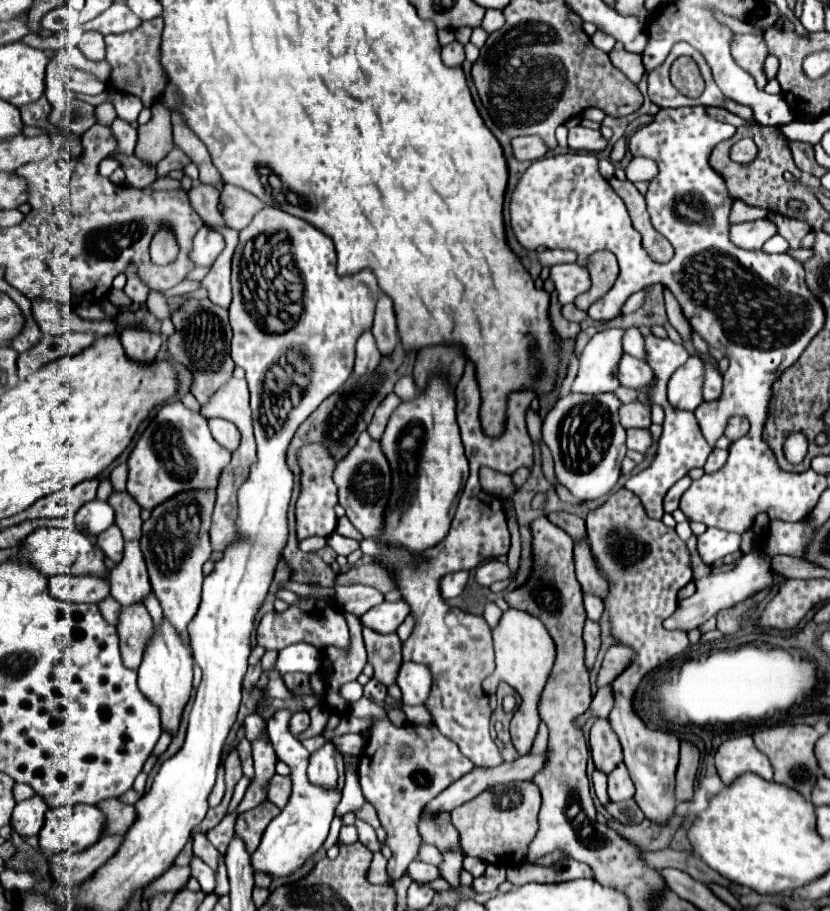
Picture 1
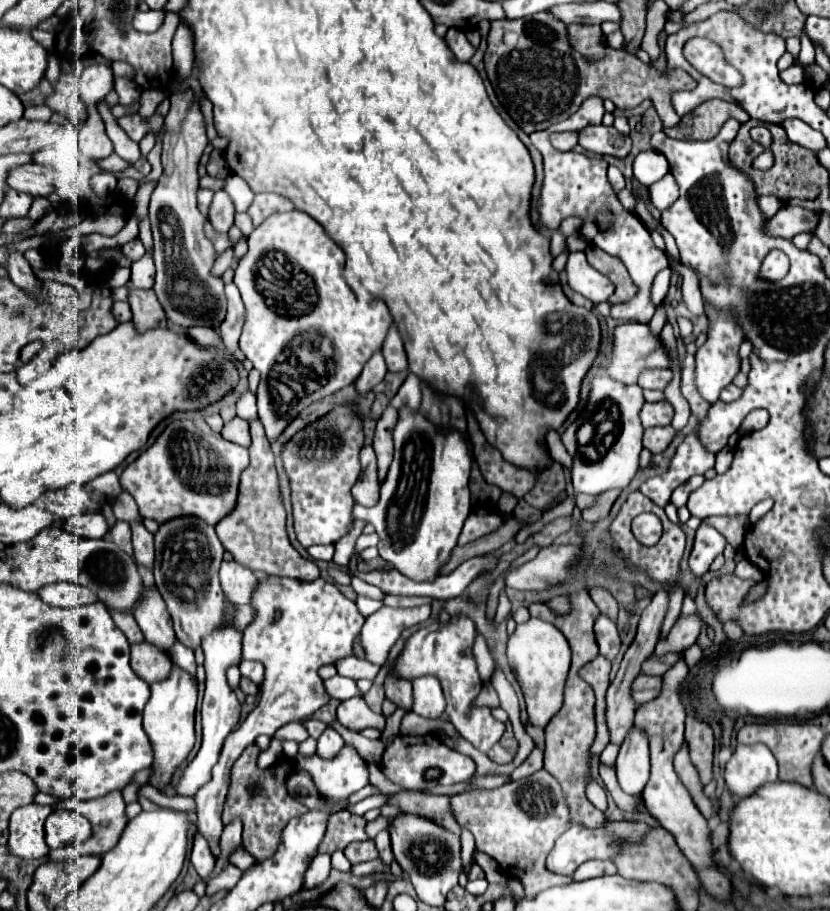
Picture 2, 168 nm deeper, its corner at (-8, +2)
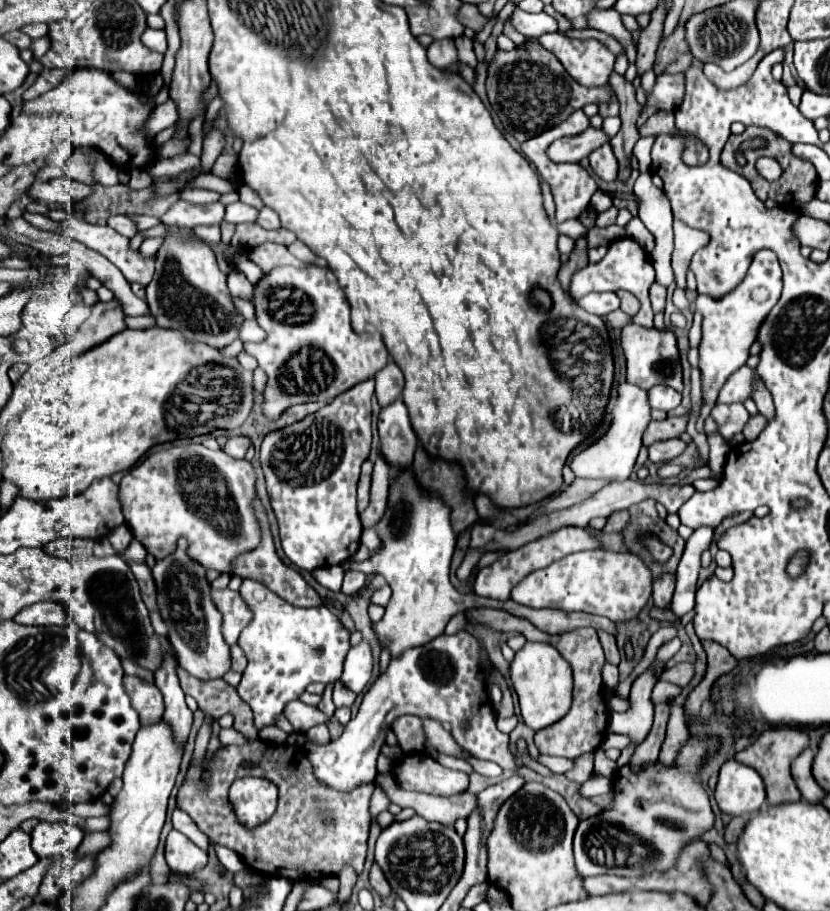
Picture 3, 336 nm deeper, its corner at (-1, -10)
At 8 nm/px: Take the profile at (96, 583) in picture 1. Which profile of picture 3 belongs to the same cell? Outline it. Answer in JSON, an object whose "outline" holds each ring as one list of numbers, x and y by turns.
{"outline":[[37,602,33,606,25,606,25,610,15,616,15,622,33,626,67,626,67,616,67,610,57,602]]}

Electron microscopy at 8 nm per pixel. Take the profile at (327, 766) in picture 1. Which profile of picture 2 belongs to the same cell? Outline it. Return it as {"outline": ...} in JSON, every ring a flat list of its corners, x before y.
{"outline":[[328,726,328,728,322,732,322,736,318,738,318,752,316,752,316,754,320,754,322,758,332,758,332,756,338,754,338,750,340,750,342,746,344,746,342,736,340,736,332,726]]}

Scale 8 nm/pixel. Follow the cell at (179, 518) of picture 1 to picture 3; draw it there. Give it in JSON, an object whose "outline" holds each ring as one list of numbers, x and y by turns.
{"outline":[[179,540,177,550,153,566,153,580,157,586,157,608,163,622,169,628,169,642,177,652,179,666,191,676,201,680,223,678,229,672,231,656,229,644,221,634,221,612,211,600,211,586,207,582,207,570,187,554,187,542]]}

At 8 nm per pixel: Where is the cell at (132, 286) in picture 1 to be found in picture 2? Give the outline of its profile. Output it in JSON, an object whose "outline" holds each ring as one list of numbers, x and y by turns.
{"outline":[[134,238,132,242,128,242,126,246,122,246,122,252,128,256,128,258,132,258,132,260,138,260,138,258,142,258,144,256,144,246,142,246,142,242,140,242,140,238]]}

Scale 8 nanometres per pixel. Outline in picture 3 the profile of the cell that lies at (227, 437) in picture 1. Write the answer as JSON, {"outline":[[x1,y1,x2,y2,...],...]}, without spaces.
{"outline":[[229,436,229,440,223,446,223,452,233,458,245,458,249,444,251,444,251,440,247,436]]}

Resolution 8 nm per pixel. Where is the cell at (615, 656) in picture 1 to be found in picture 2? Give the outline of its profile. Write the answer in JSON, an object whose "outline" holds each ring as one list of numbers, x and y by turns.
{"outline":[[666,654,666,656,650,656,644,664,642,664,642,672,650,674,650,676,664,676,670,668,672,662,676,662,676,658,680,658,678,654]]}

